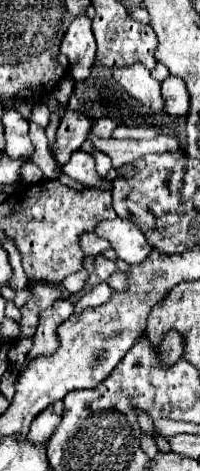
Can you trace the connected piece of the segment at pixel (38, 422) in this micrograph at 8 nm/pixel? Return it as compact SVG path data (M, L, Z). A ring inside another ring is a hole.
M56 401L54 405L48 405L42 413L38 413L38 417L30 425L28 439L34 443L46 443L48 437L58 427L58 421L62 419L62 411L64 411L64 403Z

